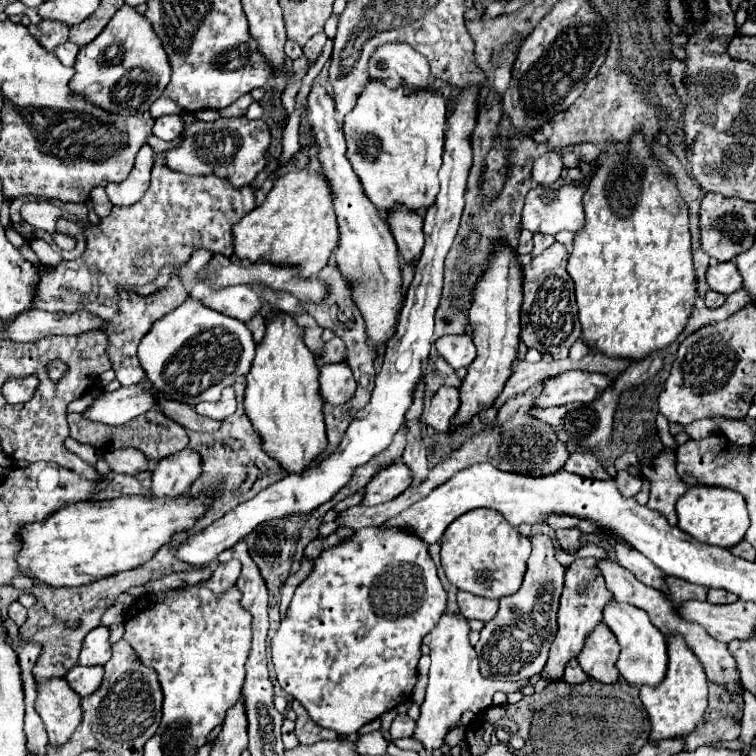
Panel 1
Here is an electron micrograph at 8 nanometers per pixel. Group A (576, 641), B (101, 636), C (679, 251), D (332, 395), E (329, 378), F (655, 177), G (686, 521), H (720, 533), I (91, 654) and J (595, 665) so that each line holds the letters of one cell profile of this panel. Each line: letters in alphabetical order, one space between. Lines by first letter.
A
B I
C F
D E
G H
J

